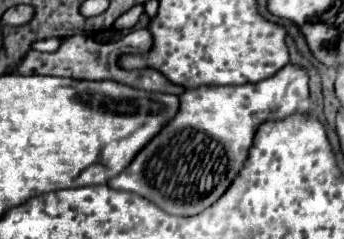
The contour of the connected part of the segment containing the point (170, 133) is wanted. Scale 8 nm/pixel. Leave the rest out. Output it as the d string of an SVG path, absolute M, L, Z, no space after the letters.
M286 64L274 76L254 82L254 84L240 84L240 86L200 86L194 90L186 90L180 96L180 110L142 152L130 162L126 172L120 172L110 180L110 188L136 192L152 202L156 202L162 210L174 216L196 216L208 206L212 206L230 186L234 176L240 172L248 148L254 140L254 132L258 124L264 120L280 120L298 110L298 104L308 98L308 72L296 64Z

